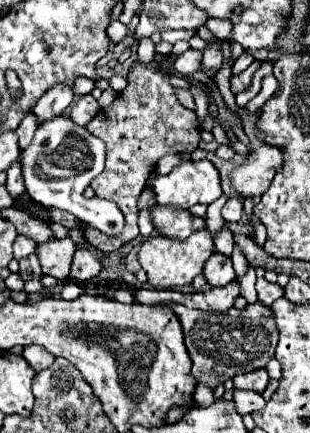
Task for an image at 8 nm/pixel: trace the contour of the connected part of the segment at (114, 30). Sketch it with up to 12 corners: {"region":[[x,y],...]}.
{"region":[[111,21],[107,35],[111,41],[119,43],[127,27],[121,21]]}

